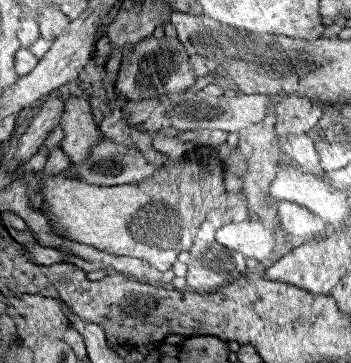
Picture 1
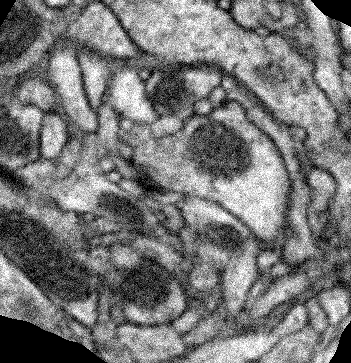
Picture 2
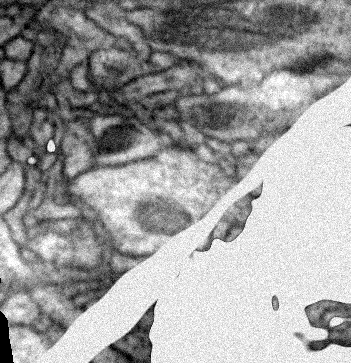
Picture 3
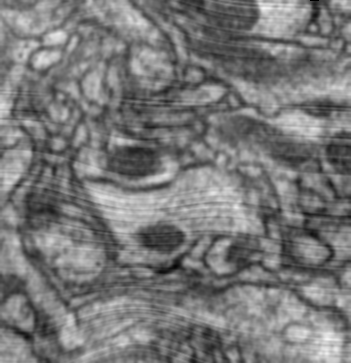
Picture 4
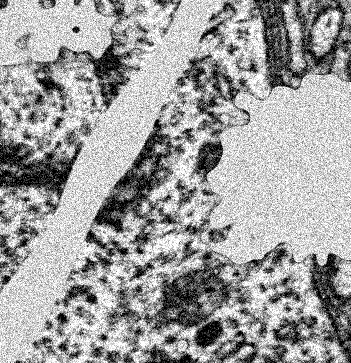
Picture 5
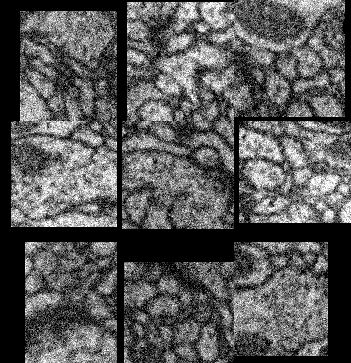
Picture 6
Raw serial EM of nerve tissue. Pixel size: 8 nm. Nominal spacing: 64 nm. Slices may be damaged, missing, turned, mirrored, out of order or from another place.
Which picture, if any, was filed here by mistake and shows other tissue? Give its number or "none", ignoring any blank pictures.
5

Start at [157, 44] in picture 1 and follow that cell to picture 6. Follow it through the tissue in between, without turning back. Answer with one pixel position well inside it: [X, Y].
[263, 175]

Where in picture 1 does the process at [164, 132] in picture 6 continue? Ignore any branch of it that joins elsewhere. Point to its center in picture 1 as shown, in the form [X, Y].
[249, 238]

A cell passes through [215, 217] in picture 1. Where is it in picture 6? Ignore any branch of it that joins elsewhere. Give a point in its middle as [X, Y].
[188, 13]

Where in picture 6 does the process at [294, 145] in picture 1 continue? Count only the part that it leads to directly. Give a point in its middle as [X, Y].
[308, 64]

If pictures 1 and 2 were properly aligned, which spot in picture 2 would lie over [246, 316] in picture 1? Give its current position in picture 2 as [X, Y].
[192, 23]

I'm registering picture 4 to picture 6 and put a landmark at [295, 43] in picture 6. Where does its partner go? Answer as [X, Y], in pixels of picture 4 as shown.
[308, 172]

